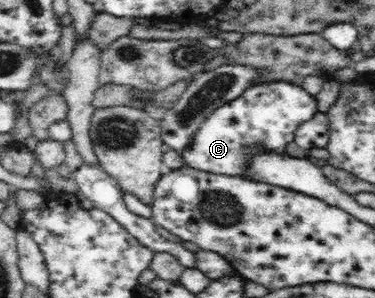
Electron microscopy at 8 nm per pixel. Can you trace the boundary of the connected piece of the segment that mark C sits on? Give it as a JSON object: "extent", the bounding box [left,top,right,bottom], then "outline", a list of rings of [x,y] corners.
{"extent":[181,81,317,177],"outline":[[[285,81],[249,86],[240,96],[237,96],[237,99],[211,111],[211,115],[203,121],[202,127],[195,133],[191,145],[181,151],[184,165],[213,174],[244,177],[245,163],[249,163],[249,154],[245,154],[245,151],[249,151],[249,147],[252,147],[252,151],[257,151],[257,147],[264,147],[264,151],[285,153],[285,146],[290,141],[294,141],[295,131],[301,123],[309,121],[317,113],[317,99],[301,86]]]}

